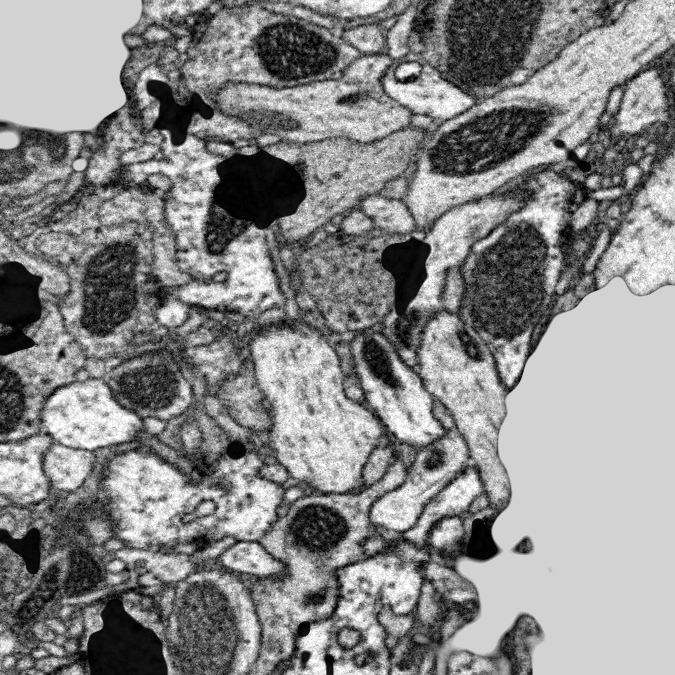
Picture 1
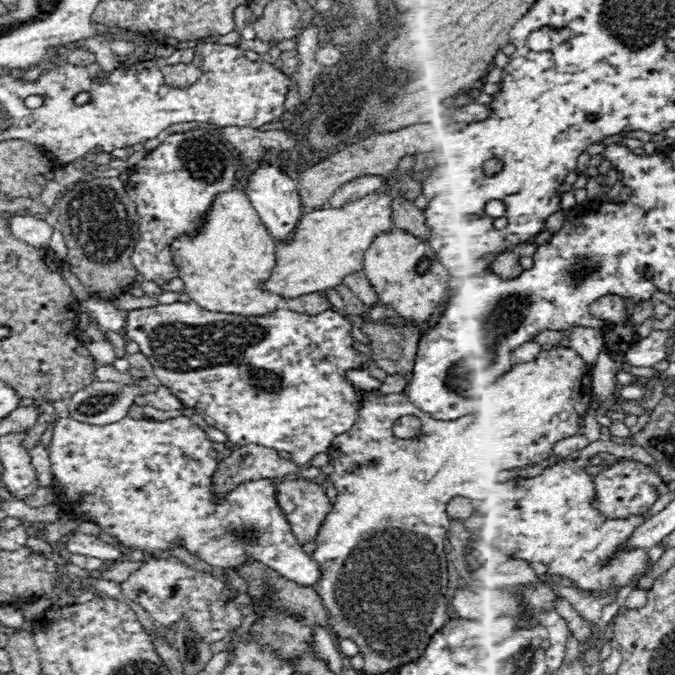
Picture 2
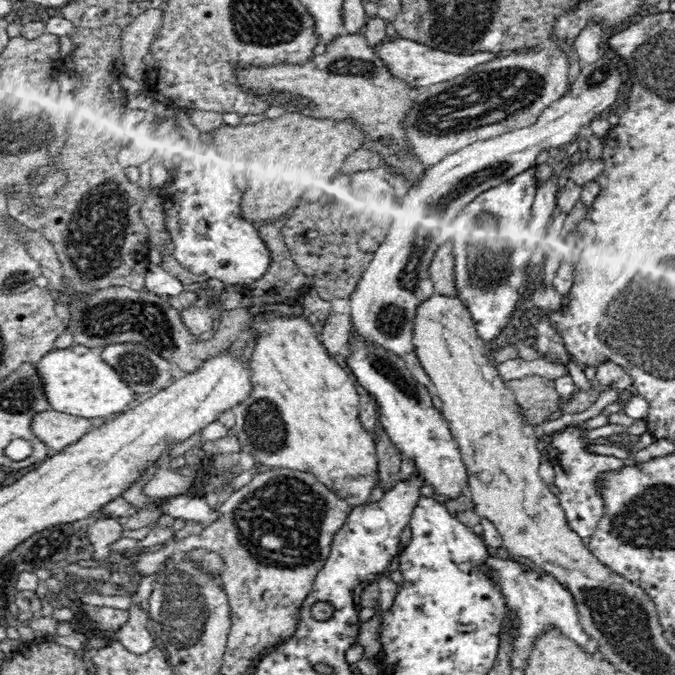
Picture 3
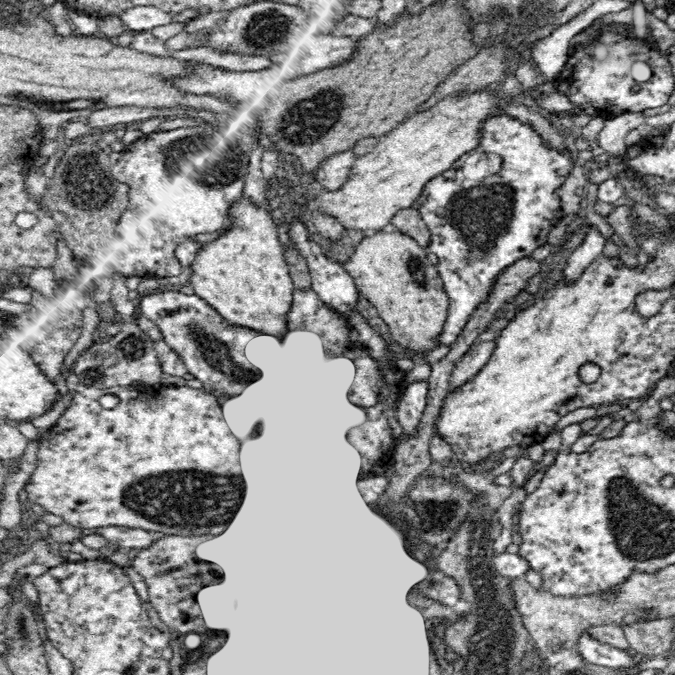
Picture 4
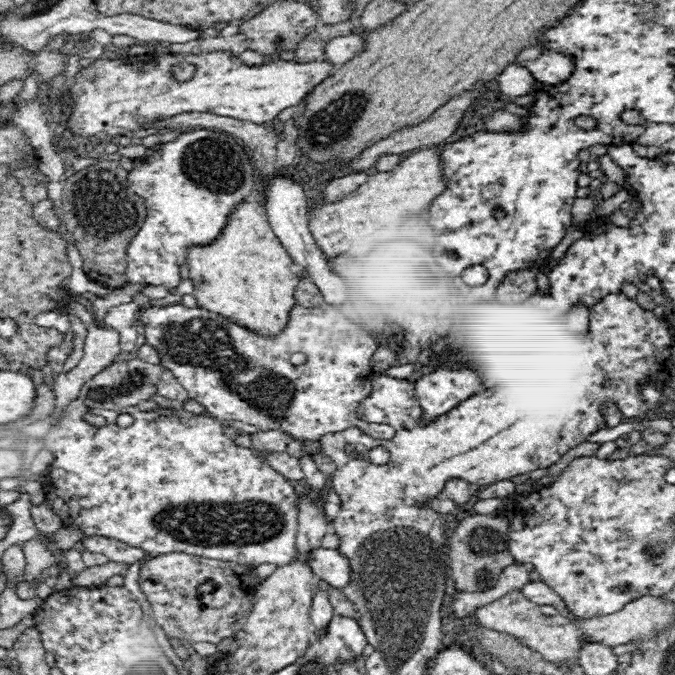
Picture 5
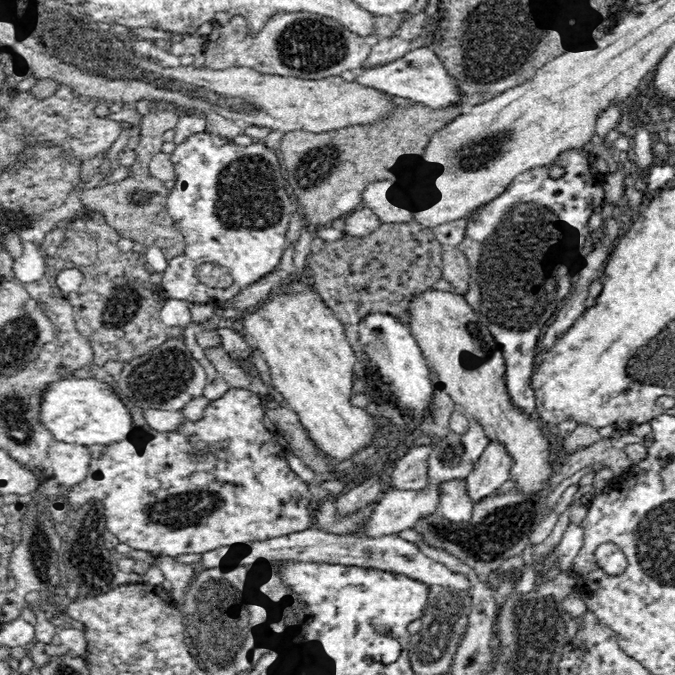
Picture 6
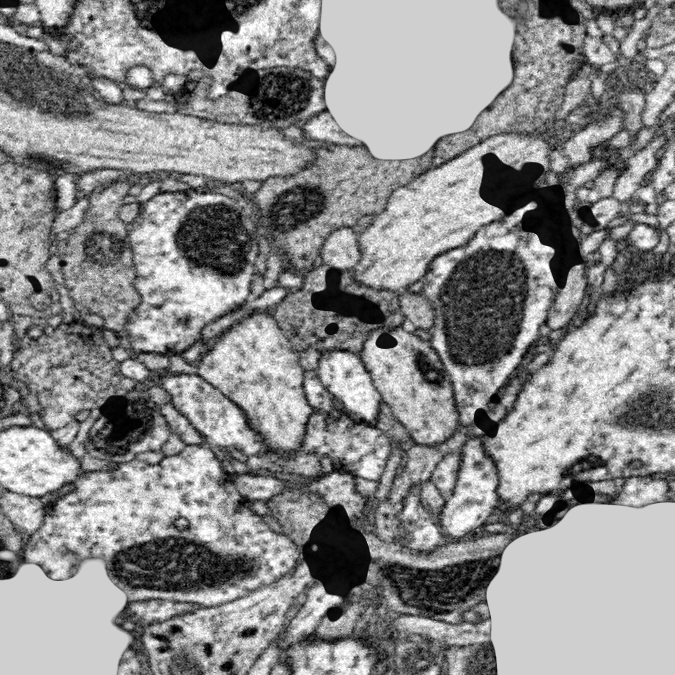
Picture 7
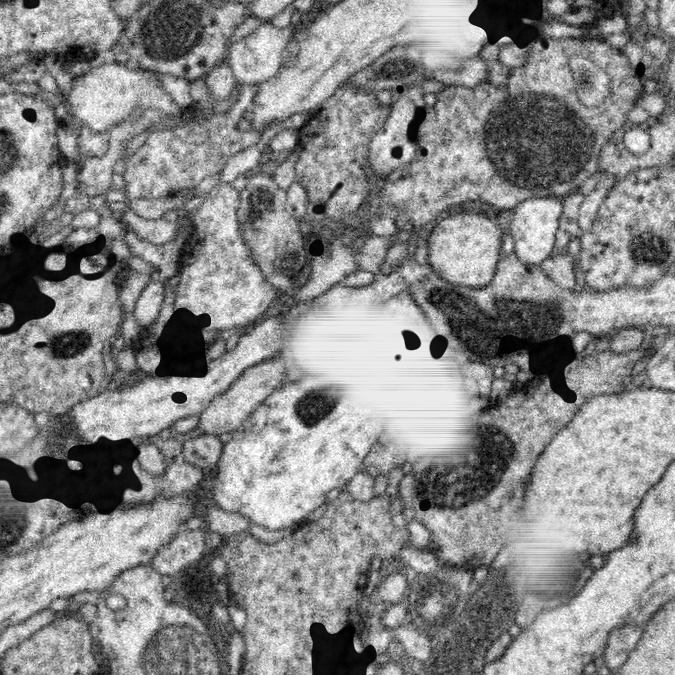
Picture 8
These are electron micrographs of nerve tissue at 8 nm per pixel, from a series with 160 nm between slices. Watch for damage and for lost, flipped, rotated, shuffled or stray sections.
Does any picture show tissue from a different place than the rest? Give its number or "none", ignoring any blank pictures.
8

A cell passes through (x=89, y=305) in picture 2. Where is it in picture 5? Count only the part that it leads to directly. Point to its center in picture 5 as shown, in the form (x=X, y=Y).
(x=123, y=318)

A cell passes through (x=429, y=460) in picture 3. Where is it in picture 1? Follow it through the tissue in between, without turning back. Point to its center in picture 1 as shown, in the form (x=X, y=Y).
(x=394, y=389)

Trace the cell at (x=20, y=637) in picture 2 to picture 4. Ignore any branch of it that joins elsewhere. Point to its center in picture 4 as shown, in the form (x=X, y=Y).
(x=26, y=654)

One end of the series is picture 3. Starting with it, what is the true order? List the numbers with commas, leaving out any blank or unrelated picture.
3, 1, 6, 7, 4, 5, 2

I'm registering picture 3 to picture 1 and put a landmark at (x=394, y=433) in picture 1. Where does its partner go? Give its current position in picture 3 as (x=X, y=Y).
(x=369, y=401)

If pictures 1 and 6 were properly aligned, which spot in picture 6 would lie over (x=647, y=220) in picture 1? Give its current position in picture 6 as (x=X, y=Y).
(x=665, y=218)

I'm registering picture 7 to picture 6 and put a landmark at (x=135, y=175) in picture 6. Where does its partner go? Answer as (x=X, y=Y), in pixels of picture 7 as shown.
(x=104, y=227)

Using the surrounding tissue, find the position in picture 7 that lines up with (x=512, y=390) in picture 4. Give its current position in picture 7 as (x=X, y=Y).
(x=509, y=464)

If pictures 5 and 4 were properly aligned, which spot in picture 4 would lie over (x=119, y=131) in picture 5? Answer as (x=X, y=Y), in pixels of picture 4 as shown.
(x=98, y=120)

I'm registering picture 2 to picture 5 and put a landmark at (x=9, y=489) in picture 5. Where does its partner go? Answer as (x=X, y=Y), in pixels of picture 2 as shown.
(x=10, y=496)

